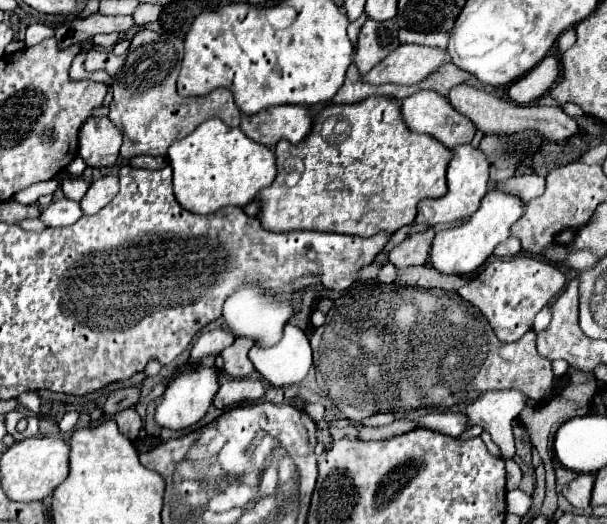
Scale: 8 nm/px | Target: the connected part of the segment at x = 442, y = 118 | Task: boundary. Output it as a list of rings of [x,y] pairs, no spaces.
[[[422,90],[418,94],[412,94],[410,98],[404,98],[402,100],[402,116],[404,116],[404,122],[414,132],[430,134],[436,140],[440,140],[446,148],[456,148],[456,146],[462,146],[462,144],[470,144],[476,136],[476,126],[470,122],[470,118],[466,118],[458,110],[454,110],[450,106],[450,102],[434,90]]]

